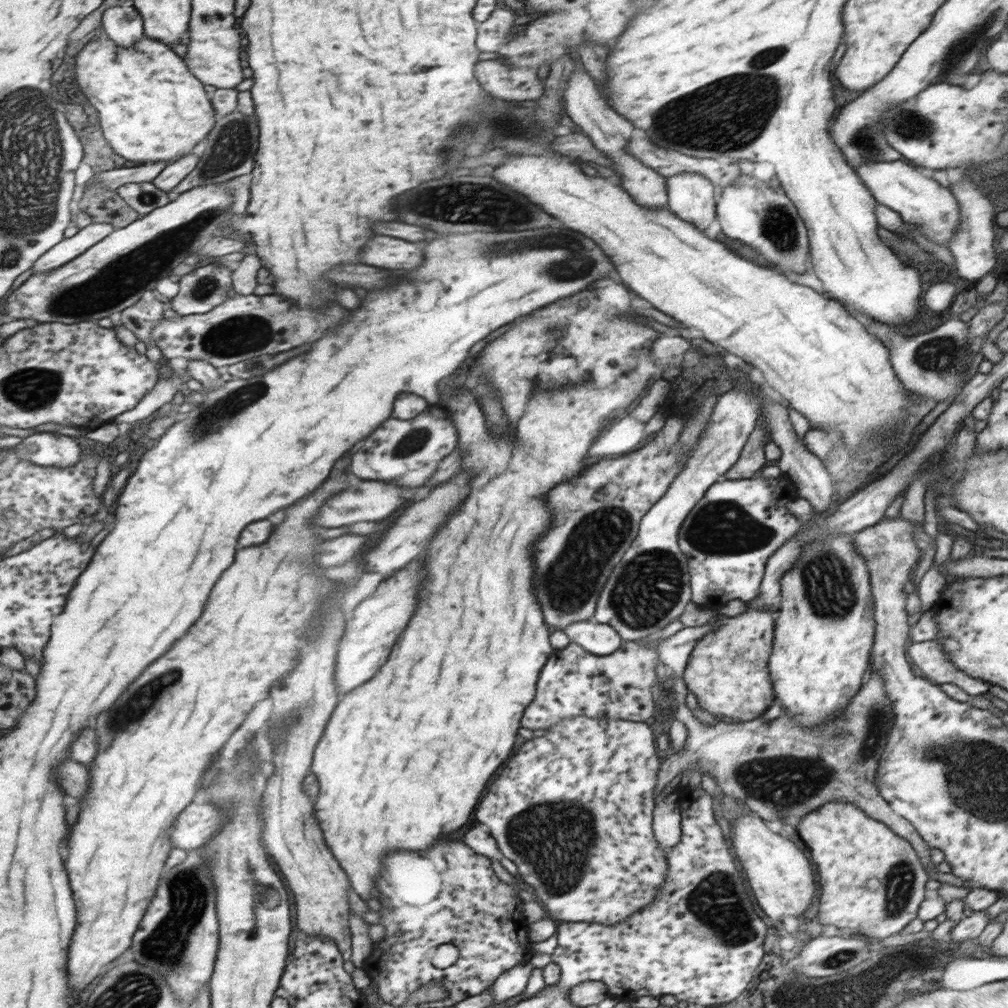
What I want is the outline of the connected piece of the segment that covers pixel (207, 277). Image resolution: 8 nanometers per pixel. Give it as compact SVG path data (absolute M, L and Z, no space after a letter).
M210 263L182 275L171 310L179 316L207 315L235 292L232 273L230 266Z

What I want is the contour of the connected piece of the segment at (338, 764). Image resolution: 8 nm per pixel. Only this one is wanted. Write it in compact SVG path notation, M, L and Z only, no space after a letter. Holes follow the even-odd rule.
M602 278L602 280L594 282L590 288L586 288L584 292L578 292L578 294L568 296L564 300L558 300L554 304L547 304L542 310L538 309L538 312L534 312L533 316L528 316L494 341L490 341L475 356L472 374L480 378L479 383L482 381L492 383L499 394L502 408L511 424L509 436L499 436L487 428L483 404L479 403L479 396L475 396L474 389L462 388L464 391L459 391L458 394L452 395L452 398L438 402L438 406L446 410L448 416L457 426L459 439L456 450L466 452L461 455L463 463L459 473L468 471L471 474L470 492L461 506L457 508L456 513L438 529L438 534L430 541L428 550L424 551L428 556L428 560L426 560L428 578L422 584L419 603L409 620L410 624L398 637L396 645L392 647L392 653L390 653L387 663L368 682L346 693L342 699L338 699L336 708L316 745L310 768L311 773L316 775L320 786L318 797L313 800L315 819L322 829L325 843L329 846L330 852L334 854L334 858L340 862L342 870L347 874L351 888L363 899L368 900L372 897L370 894L376 888L378 876L382 872L384 852L390 852L390 850L424 852L424 850L432 848L432 844L436 844L440 838L450 836L456 830L460 830L462 826L466 826L470 816L472 816L474 806L480 802L480 796L482 796L486 784L496 774L496 770L502 766L502 762L512 754L512 748L516 744L516 732L520 728L520 718L523 717L525 708L534 700L540 671L554 650L549 639L553 629L544 622L543 612L534 596L535 564L533 564L532 556L534 544L540 542L540 535L546 534L552 528L552 510L547 506L547 492L558 486L560 482L566 483L570 479L577 478L580 470L585 467L583 465L584 459L590 452L594 438L597 438L600 432L603 432L614 421L612 418L624 416L630 411L630 406L636 404L635 400L645 391L652 376L658 372L658 368L651 359L651 346L660 335L662 334L654 328L644 323L640 324L640 321L634 318L634 312L630 314L628 290L622 288L622 284L618 284L610 278ZM548 352L562 352L564 356L568 354L568 360L576 360L576 364L582 364L584 374L590 374L590 378L582 384L564 386L565 389L572 390L556 390L550 394L538 390L536 382L534 382L537 380L536 374L528 374L528 372L538 372L540 370L540 368L536 368L540 364L538 360L540 358L546 360ZM605 380L618 380L620 384L614 384L614 386L604 384Z

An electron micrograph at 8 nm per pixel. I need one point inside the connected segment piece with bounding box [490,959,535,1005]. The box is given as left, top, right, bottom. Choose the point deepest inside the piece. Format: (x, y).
(509, 984)

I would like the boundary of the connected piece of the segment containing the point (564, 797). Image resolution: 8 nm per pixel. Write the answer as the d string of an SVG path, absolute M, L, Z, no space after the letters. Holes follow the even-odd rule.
M573 716L572 718L563 718L558 724L547 729L546 734L540 737L534 737L527 740L526 744L516 752L516 758L512 756L498 778L490 782L486 796L482 798L478 810L476 810L476 820L478 823L488 826L488 832L494 836L498 848L503 856L512 860L516 864L517 873L532 888L536 899L542 906L548 910L550 918L559 923L585 922L613 924L626 920L631 914L640 912L644 906L648 906L658 896L659 888L665 883L668 863L667 854L658 846L654 832L652 832L652 812L654 812L654 788L658 780L658 768L660 760L656 754L657 743L654 744L655 733L645 722L636 722L630 720L612 720L611 718L592 718L590 716ZM586 860L596 860L592 866L586 866Z

